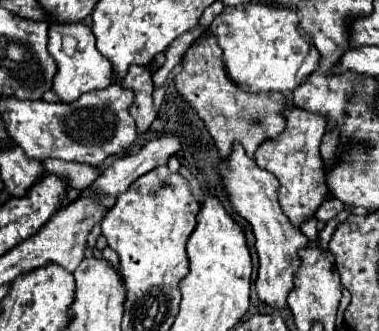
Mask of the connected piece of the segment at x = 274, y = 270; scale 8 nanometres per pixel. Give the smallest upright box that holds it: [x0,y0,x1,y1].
[218,143,308,309]

